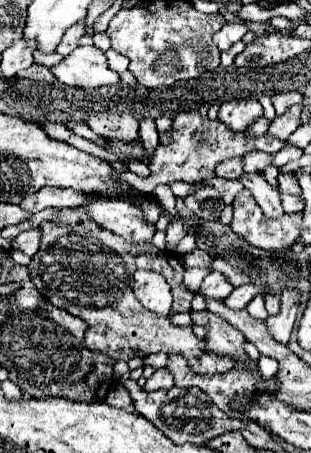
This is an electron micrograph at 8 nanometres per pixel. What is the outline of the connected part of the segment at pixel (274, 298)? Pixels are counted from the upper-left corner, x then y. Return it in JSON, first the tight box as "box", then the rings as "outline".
{"box":[266,293,280,315],"outline":[[[266,293],[266,311],[268,315],[278,315],[280,313],[280,293]]]}

